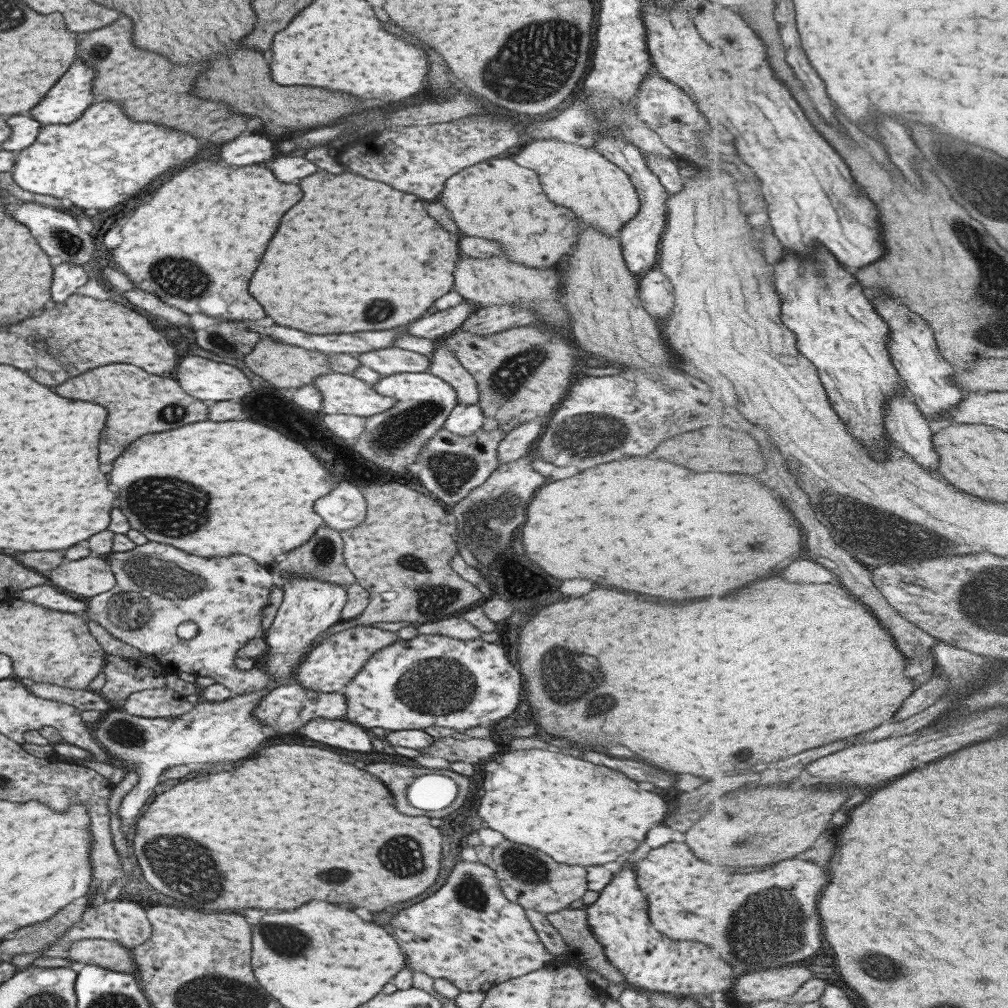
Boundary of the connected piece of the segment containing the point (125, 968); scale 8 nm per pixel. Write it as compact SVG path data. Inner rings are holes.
M81 939L70 942L65 959L95 965L110 971L135 973L131 949L121 946L113 940Z

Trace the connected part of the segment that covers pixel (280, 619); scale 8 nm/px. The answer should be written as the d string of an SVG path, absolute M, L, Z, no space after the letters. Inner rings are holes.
M293 575L279 580L282 584L282 603L276 610L274 619L263 637L268 649L265 656L263 674L273 679L276 686L283 686L293 676L300 660L306 656L311 641L329 626L340 621L340 612L346 603L346 590L337 583L320 581L313 577Z

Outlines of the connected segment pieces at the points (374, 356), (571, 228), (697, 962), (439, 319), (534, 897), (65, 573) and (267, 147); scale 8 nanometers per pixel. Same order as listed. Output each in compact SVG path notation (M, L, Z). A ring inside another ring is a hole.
M394 346L356 354L356 357L361 365L370 368L381 377L391 374L427 372L430 365L429 356Z
M491 157L467 166L465 170L452 174L445 182L443 190L447 192L441 192L437 200L449 212L451 220L457 224L457 230L461 230L465 236L477 236L499 242L507 261L535 269L555 267L578 239L581 226L573 211L551 204L541 192L535 171L521 168L518 164L513 164L511 159Z
M621 864L620 870L613 874L611 880L598 893L597 899L590 905L584 906L586 921L592 937L603 947L603 955L620 973L623 975L623 984L643 992L654 990L668 996L693 997L701 999L703 1002L711 1002L711 998L703 998L705 994L721 994L729 992L731 994L735 985L733 978L733 968L721 958L713 958L709 954L709 948L703 946L701 942L689 942L689 940L669 940L661 938L655 928L647 920L647 902L641 896L641 891L637 890L635 884L635 874L633 866Z
M462 300L457 306L439 310L431 315L424 314L402 329L403 333L417 338L437 338L447 332L455 331L463 324L464 317L477 310L477 306L468 300Z
M501 842L492 848L492 869L499 888L509 902L524 909L547 915L569 908L573 900L579 900L586 887L586 870L583 866L559 864L543 852L519 846L515 842Z
M87 556L61 564L49 572L49 580L53 586L84 600L107 592L114 585L111 569L100 556Z
M237 136L235 140L229 139L221 145L219 158L228 165L235 166L267 164L271 158L275 158L275 156L273 156L273 148L275 148L275 144L271 144L271 142L269 142L267 138L263 138L263 136Z

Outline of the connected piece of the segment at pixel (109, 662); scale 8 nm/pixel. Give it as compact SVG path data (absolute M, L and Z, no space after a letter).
M105 654L102 674L105 677L103 688L97 692L109 704L125 701L129 695L150 689L165 688L165 670L148 670L132 658Z

